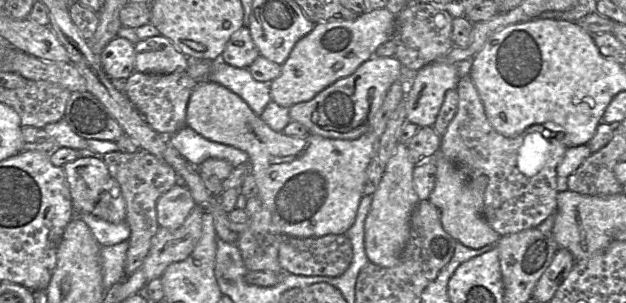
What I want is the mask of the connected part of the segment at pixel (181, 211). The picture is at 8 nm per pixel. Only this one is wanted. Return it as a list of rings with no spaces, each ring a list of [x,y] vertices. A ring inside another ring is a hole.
[[[174,185],[162,194],[156,203],[156,217],[159,227],[177,229],[196,204],[186,186]]]

